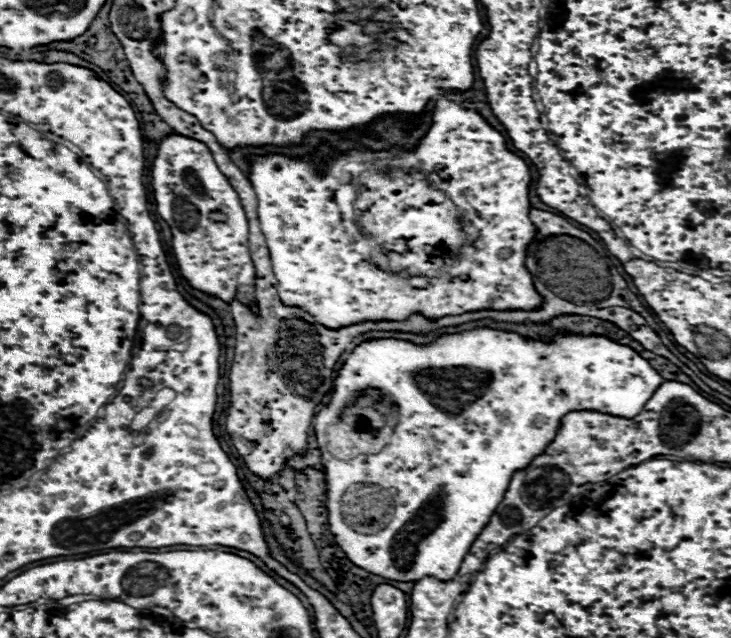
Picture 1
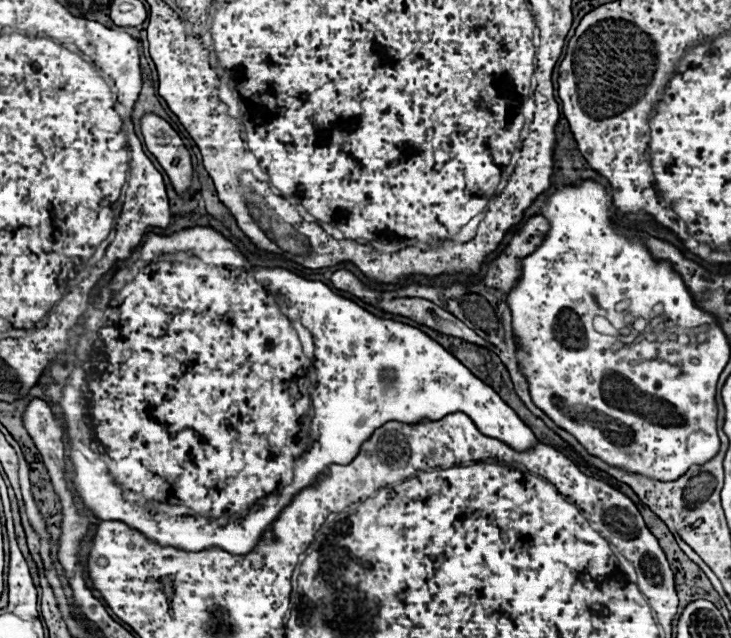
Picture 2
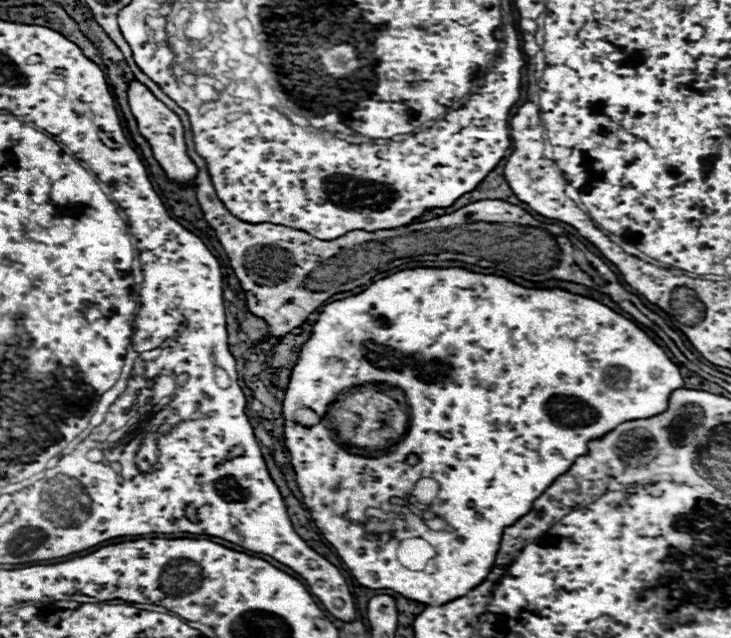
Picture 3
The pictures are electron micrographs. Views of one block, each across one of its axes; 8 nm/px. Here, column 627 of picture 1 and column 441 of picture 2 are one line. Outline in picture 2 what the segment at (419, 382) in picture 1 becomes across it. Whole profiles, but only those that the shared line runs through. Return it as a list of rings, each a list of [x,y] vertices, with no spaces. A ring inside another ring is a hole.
[[[192,226],[186,230],[174,232],[170,236],[148,232],[146,242],[138,254],[138,264],[140,262],[142,262],[142,266],[138,266],[138,270],[128,268],[132,282],[128,282],[126,286],[122,284],[122,288],[112,294],[112,300],[104,308],[96,330],[86,334],[86,342],[88,342],[86,354],[76,354],[76,358],[80,358],[76,362],[76,366],[80,370],[74,372],[78,376],[78,378],[74,376],[74,380],[80,382],[78,390],[68,384],[68,388],[64,388],[62,398],[58,402],[62,408],[62,418],[66,422],[66,440],[70,446],[70,460],[74,464],[72,484],[74,484],[76,498],[80,500],[80,504],[86,510],[90,510],[100,520],[120,520],[120,522],[128,524],[130,528],[138,530],[140,534],[144,534],[148,540],[158,542],[162,546],[172,546],[172,548],[184,550],[184,552],[202,552],[208,548],[222,548],[230,554],[242,556],[242,554],[250,554],[258,546],[258,542],[262,540],[262,534],[274,524],[274,520],[280,516],[280,512],[286,508],[296,492],[312,486],[318,480],[318,476],[328,472],[330,464],[352,462],[358,456],[360,446],[372,436],[372,432],[376,428],[380,428],[386,422],[394,420],[394,422],[404,422],[404,424],[418,424],[420,420],[438,420],[438,418],[446,416],[448,412],[460,410],[472,418],[472,422],[476,424],[476,428],[482,434],[486,434],[490,438],[498,438],[500,442],[508,444],[516,452],[526,452],[528,448],[534,448],[538,444],[534,432],[518,418],[518,414],[492,388],[486,388],[486,384],[482,384],[482,380],[478,380],[456,356],[450,356],[448,350],[444,350],[436,340],[426,336],[422,330],[396,322],[396,320],[378,318],[378,316],[370,314],[368,310],[360,308],[356,302],[352,302],[344,296],[338,296],[336,292],[332,292],[326,284],[322,284],[318,280],[304,280],[280,267],[262,267],[253,270],[248,260],[240,254],[240,250],[230,240],[226,240],[224,234],[220,234],[214,228]],[[286,314],[300,314],[302,324],[310,330],[310,334],[314,338],[314,346],[316,346],[314,358],[308,358],[302,352],[298,334]],[[316,402],[318,402],[318,418],[312,418]],[[126,490],[134,492],[136,496],[142,496],[144,500],[138,504],[124,500]],[[158,504],[184,506],[184,508],[188,508],[188,514],[192,514],[192,516],[158,514],[156,512]],[[222,516],[230,516],[230,522],[226,526],[220,526],[220,522],[216,522]]]

